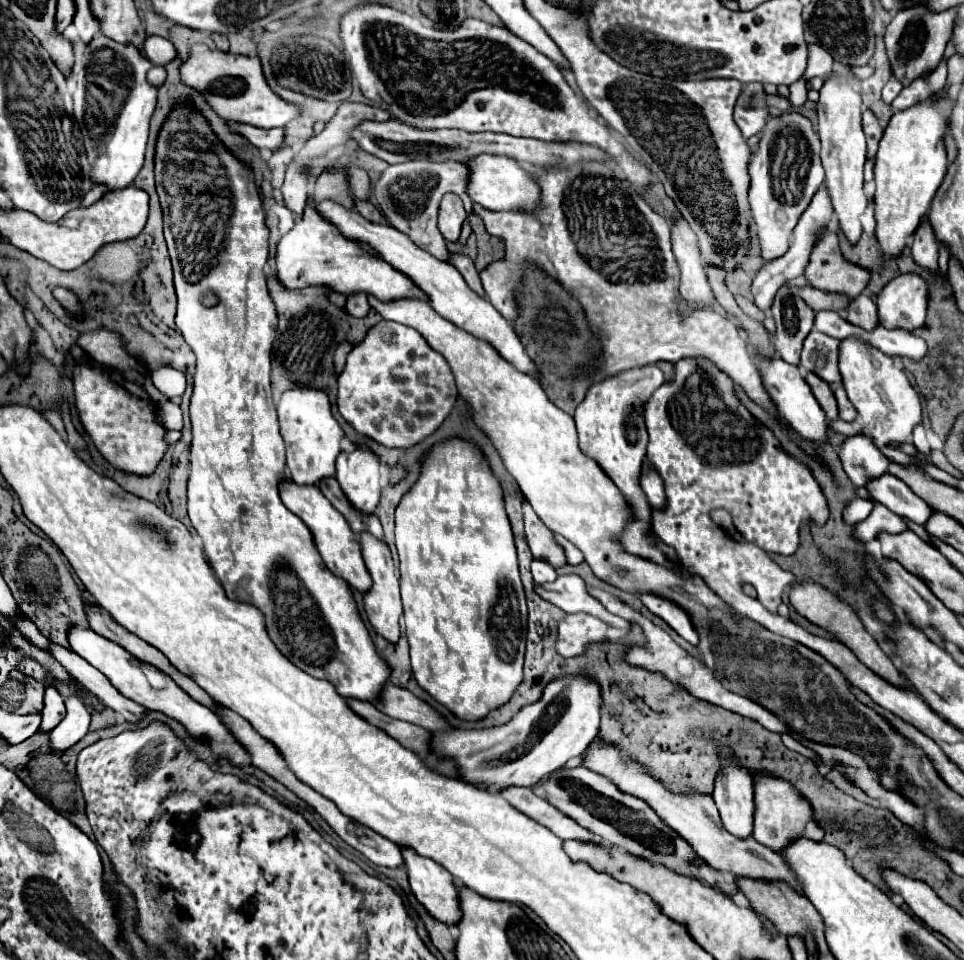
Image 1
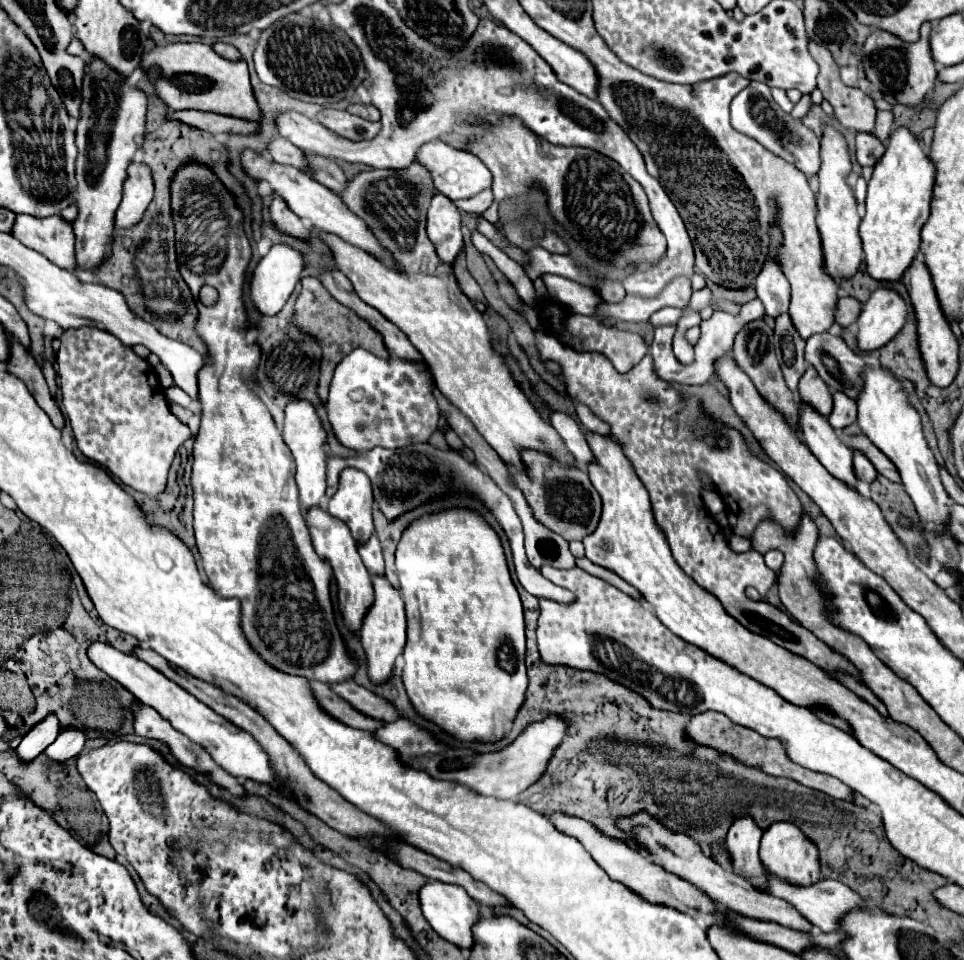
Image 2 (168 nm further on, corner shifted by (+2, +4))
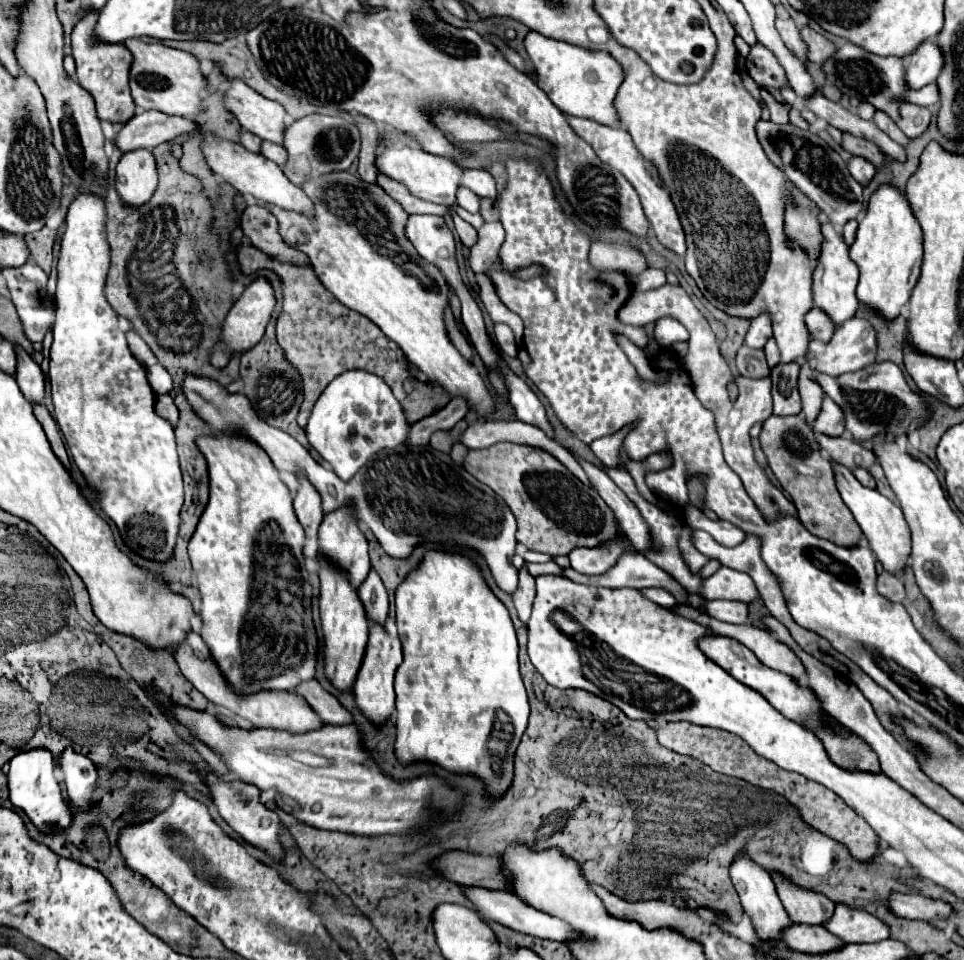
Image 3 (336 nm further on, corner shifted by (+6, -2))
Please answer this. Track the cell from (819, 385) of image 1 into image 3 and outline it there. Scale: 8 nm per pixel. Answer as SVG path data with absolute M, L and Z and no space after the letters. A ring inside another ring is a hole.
M808 364L800 366L800 376L798 376L798 390L802 398L802 416L806 418L808 424L812 424L820 412L824 392L820 384L816 382L816 374Z

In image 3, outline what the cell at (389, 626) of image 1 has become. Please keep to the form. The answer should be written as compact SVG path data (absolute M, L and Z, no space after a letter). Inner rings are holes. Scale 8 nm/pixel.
M372 624L370 626L370 638L368 638L368 646L366 646L366 654L354 684L354 698L356 698L356 706L358 710L374 724L374 726L384 726L392 712L394 712L394 702L396 702L396 694L394 694L394 674L396 668L402 662L402 648L400 648L400 640L392 638L384 626Z

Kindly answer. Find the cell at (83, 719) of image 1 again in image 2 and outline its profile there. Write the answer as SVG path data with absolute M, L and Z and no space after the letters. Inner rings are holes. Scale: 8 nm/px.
M68 726L68 728L60 730L54 744L50 744L44 752L46 752L48 758L64 762L72 756L78 756L84 748L84 742L86 742L86 734L78 728L74 728L74 726Z

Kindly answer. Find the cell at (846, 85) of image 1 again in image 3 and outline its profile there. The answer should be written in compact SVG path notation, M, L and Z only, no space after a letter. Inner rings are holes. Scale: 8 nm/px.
M822 224L822 256L814 268L812 274L812 294L814 294L814 306L818 306L822 312L828 314L828 318L840 326L846 320L854 318L858 310L858 298L856 298L856 284L858 284L858 268L848 256L848 246L844 244L842 236L832 228L832 224Z

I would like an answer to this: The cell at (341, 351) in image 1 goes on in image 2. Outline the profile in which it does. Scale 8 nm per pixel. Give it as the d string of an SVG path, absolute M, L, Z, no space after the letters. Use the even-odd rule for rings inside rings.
M302 278L302 294L296 302L296 316L294 316L296 326L302 332L308 332L312 336L318 338L320 346L322 346L322 362L320 362L320 382L318 382L318 394L322 398L322 402L328 396L328 388L330 388L330 380L334 374L334 368L338 366L338 362L352 352L354 348L364 348L374 352L378 358L380 356L388 356L388 350L380 338L380 334L366 322L362 320L356 312L352 312L350 308L342 306L338 300L334 300L334 296L330 292L326 292L324 284L318 278Z

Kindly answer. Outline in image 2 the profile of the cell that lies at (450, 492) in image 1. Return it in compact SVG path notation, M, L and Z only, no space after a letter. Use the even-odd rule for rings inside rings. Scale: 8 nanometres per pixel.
M456 506L456 508L446 508L440 512L424 514L424 516L416 518L414 522L410 522L410 526L404 530L404 536L400 538L398 548L396 548L396 568L398 568L398 578L400 578L400 594L404 598L406 616L408 616L408 630L406 630L408 640L406 640L406 648L402 654L404 656L402 680L404 680L404 688L410 696L410 702L414 704L416 712L466 742L472 742L472 740L494 742L494 740L502 738L504 736L504 720L514 718L516 710L524 704L524 692L528 686L528 678L526 678L526 666L524 666L526 636L524 636L522 600L520 600L520 594L512 582L500 536L478 512L474 512L470 508Z

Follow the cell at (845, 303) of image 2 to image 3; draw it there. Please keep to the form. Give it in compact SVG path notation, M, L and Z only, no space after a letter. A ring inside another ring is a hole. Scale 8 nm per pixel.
M812 308L806 316L804 316L804 324L810 332L812 340L820 340L820 342L828 342L834 334L834 324L828 316L824 316L824 312L820 312L820 308Z

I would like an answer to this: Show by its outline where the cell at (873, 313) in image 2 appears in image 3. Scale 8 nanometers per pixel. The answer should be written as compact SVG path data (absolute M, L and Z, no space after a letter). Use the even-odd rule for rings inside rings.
M864 318L844 322L826 344L826 350L814 356L812 366L816 372L840 376L856 372L876 358L876 332Z

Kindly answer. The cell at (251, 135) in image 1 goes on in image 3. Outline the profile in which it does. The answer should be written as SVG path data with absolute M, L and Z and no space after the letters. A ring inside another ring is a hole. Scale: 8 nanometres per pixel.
M158 110L138 112L124 128L118 132L114 146L120 152L130 152L138 148L156 148L162 142L170 142L180 134L190 134L198 126L184 116L170 116Z

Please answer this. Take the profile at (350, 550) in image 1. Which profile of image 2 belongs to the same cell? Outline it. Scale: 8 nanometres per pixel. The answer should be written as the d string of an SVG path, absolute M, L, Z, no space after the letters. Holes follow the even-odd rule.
M312 508L312 512L306 512L304 516L310 528L310 536L312 536L316 552L322 558L326 558L334 570L334 578L338 582L340 612L352 630L360 630L362 618L366 610L370 608L370 604L374 602L374 588L372 588L370 572L364 568L364 562L360 560L356 540L352 540L352 532L348 532L348 526L342 520L336 520L334 516L328 516L324 508Z

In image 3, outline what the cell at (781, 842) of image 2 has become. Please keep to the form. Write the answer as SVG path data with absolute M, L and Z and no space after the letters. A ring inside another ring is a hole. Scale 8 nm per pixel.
M776 872L772 874L772 880L776 884L778 898L782 900L784 910L794 924L824 926L824 922L828 922L828 918L832 918L834 904L826 896L798 888Z

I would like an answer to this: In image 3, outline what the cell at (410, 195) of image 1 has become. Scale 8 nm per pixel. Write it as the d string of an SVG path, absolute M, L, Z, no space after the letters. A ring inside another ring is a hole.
M330 172L318 178L310 178L302 184L306 196L314 202L314 216L304 216L292 210L278 210L278 232L282 240L308 254L312 268L316 270L320 282L330 290L344 306L372 320L390 340L394 340L406 354L408 360L418 366L428 378L438 380L450 396L464 394L470 400L470 408L476 408L480 414L488 414L494 408L494 398L484 386L478 370L468 364L462 354L448 340L446 326L442 322L442 310L448 302L448 286L436 266L420 258L416 248L404 236L404 224L408 214L394 202L380 186L368 184L350 172Z

